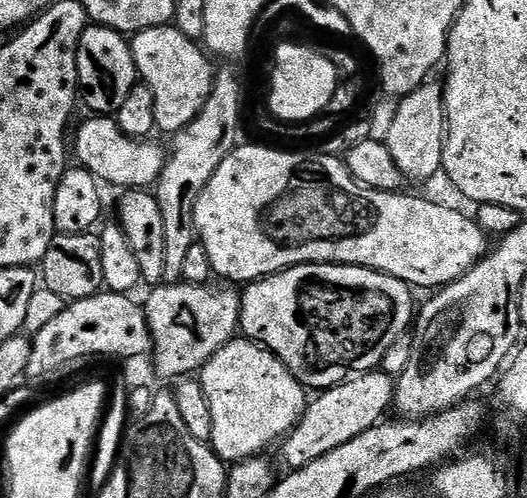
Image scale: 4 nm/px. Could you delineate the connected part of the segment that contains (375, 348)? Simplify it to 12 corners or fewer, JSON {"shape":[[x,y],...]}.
{"shape":[[356,264],[245,285],[241,335],[303,388],[373,372],[411,285]]}

